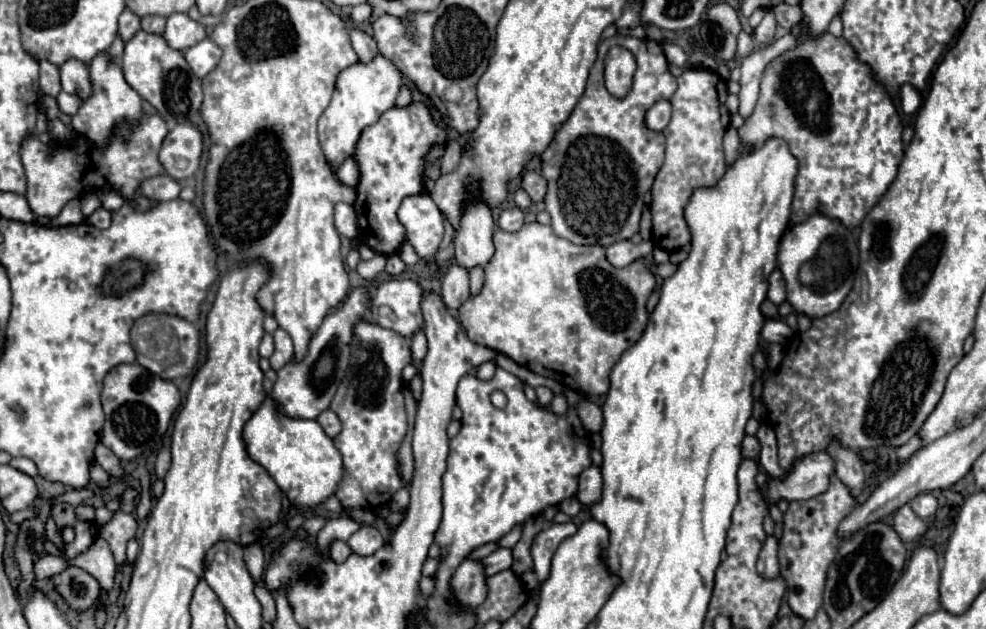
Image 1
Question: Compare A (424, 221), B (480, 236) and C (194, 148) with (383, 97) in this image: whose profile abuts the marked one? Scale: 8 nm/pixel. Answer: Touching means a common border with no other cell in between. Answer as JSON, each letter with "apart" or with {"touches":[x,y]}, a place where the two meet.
{"A":"apart","B":"apart","C":"apart"}

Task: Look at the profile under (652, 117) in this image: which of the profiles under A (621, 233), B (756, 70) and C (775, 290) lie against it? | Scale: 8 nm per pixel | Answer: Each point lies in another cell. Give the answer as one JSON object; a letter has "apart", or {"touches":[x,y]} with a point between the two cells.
{"A":{"touches":[648,110]},"B":"apart","C":"apart"}

